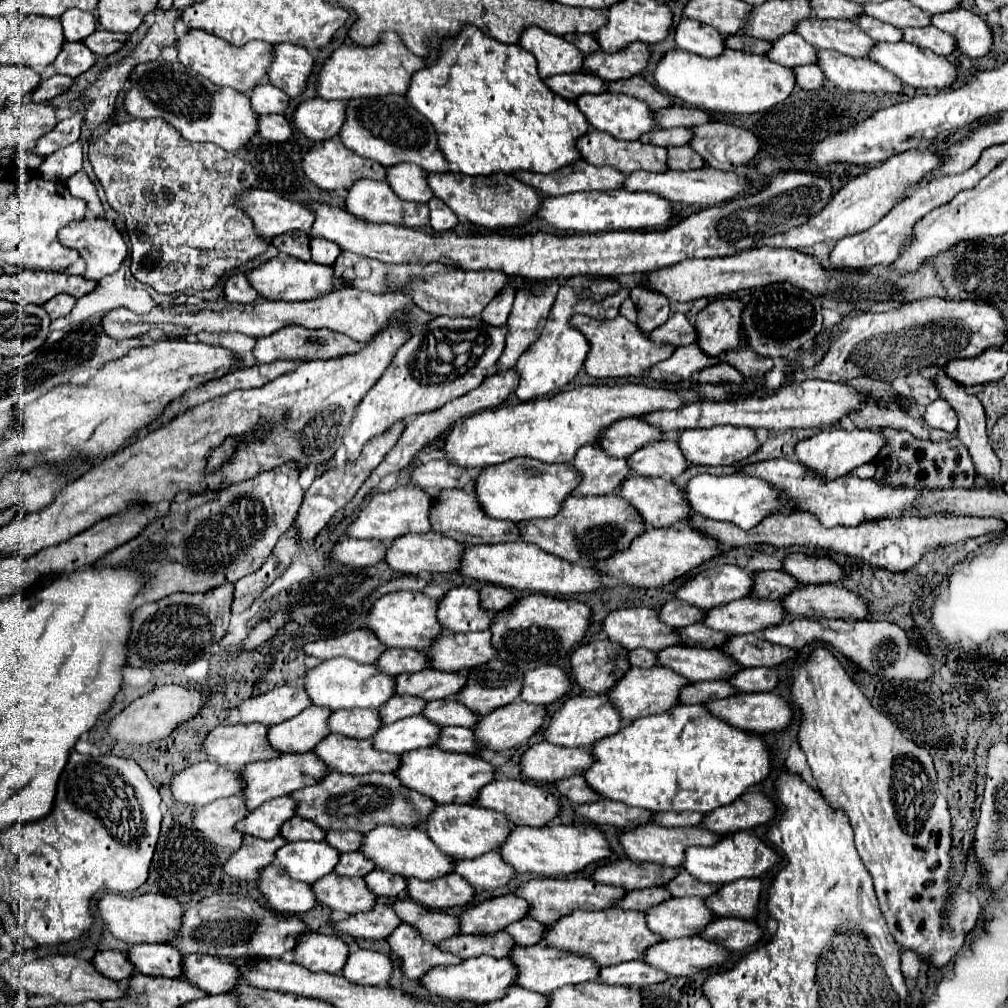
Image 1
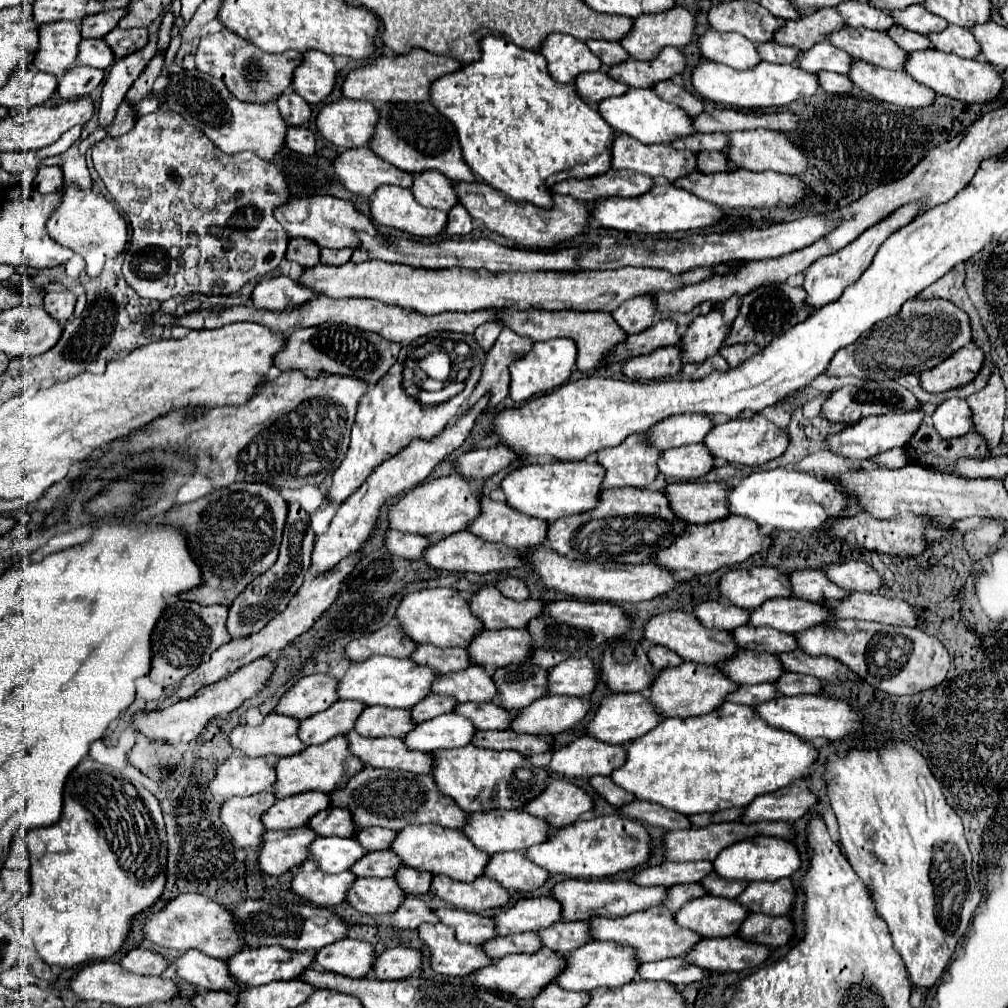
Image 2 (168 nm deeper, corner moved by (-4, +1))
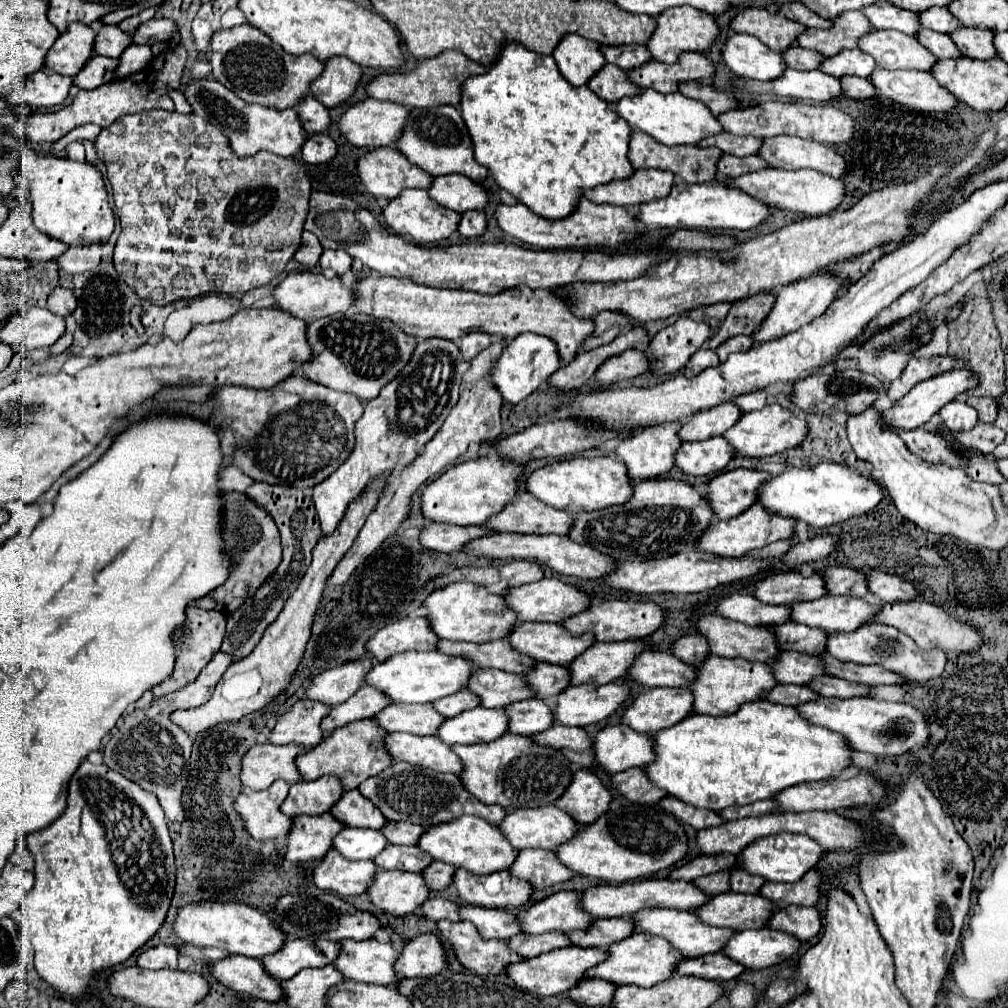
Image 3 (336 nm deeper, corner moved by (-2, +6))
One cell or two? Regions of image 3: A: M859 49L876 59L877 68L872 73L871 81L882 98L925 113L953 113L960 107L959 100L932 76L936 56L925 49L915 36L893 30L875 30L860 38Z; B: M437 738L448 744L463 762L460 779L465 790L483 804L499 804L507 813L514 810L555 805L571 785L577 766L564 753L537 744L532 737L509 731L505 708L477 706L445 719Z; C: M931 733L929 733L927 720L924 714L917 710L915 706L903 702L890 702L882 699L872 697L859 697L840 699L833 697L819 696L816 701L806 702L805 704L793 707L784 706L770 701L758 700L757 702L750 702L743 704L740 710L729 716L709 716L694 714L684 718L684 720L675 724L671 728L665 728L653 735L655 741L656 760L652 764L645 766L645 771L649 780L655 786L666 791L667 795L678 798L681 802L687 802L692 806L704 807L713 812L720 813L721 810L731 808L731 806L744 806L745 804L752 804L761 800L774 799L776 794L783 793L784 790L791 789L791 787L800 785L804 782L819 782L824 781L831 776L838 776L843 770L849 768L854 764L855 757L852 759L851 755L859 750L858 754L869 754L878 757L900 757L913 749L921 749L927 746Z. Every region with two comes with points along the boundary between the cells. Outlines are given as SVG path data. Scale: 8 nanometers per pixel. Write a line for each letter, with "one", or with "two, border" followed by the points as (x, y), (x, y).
A: two, border (877, 67), (891, 70), (900, 68), (930, 71)
B: two, border (508, 732), (487, 742), (456, 743), (450, 746)
C: two, border (797, 707), (812, 723), (841, 733), (847, 739), (852, 752)

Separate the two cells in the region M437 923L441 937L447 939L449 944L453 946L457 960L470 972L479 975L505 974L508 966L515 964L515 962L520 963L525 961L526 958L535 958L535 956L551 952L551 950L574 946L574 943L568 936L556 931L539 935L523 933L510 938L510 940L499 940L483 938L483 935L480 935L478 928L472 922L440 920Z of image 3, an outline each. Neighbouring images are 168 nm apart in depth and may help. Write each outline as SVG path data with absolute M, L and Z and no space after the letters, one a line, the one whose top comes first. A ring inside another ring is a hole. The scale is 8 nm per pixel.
M440 920L437 923L437 927L441 932L441 937L449 941L449 944L453 946L453 951L455 952L457 960L470 972L479 975L505 974L508 966L511 964L525 961L525 958L517 954L517 951L511 950L511 947L507 944L507 940L483 938L483 935L480 935L478 928L476 928L476 925L472 924L472 922L450 922L448 920Z
M556 931L539 935L518 934L507 940L507 944L511 947L511 950L517 951L517 954L520 954L525 959L535 958L535 956L551 952L551 950L574 946L568 936Z

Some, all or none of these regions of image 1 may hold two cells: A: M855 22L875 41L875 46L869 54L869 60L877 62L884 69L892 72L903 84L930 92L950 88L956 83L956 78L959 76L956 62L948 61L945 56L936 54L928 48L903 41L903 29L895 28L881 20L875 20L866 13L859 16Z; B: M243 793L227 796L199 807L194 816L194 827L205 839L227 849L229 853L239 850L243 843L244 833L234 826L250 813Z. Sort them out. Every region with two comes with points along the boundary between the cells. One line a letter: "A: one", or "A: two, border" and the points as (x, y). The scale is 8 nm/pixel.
A: two, border (875, 41), (889, 42), (902, 41)
B: one

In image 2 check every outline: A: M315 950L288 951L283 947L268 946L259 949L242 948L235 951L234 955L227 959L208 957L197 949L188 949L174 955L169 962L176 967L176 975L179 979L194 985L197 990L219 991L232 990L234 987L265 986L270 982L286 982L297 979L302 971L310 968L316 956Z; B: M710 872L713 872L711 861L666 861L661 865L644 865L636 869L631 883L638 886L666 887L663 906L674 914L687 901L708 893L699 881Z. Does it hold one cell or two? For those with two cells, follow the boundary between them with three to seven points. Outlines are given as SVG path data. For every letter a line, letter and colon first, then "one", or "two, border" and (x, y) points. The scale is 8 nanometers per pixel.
A: two, border (223, 960), (226, 973), (234, 986)
B: two, border (698, 882), (671, 884), (666, 888)

